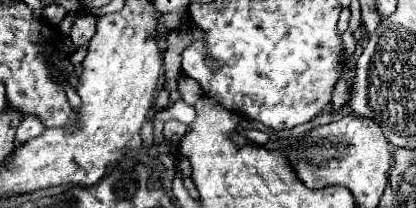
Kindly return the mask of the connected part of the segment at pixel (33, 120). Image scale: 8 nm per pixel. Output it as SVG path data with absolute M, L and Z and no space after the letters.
M28 114L28 116L24 116L24 120L20 122L20 126L18 126L18 130L16 130L16 140L18 140L18 142L24 142L24 140L30 140L30 138L42 134L42 132L44 132L42 120Z

